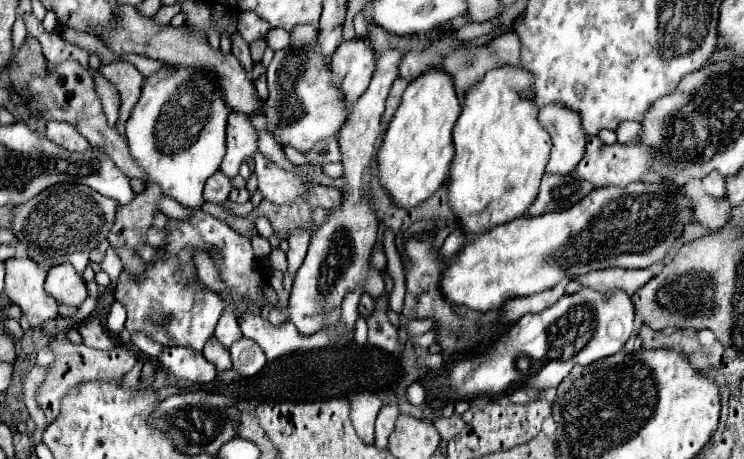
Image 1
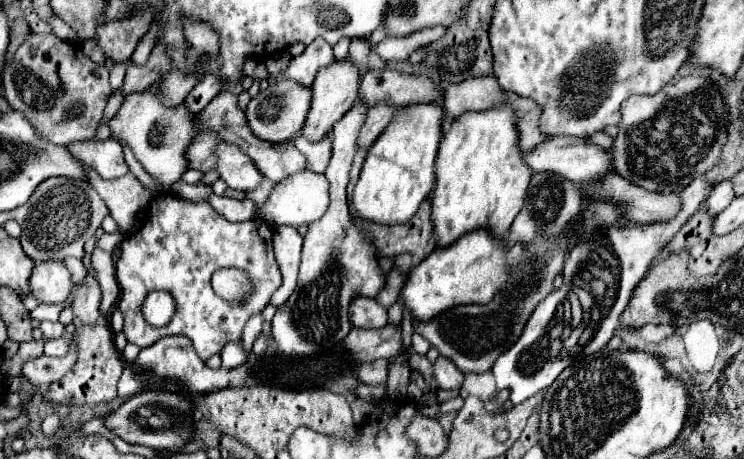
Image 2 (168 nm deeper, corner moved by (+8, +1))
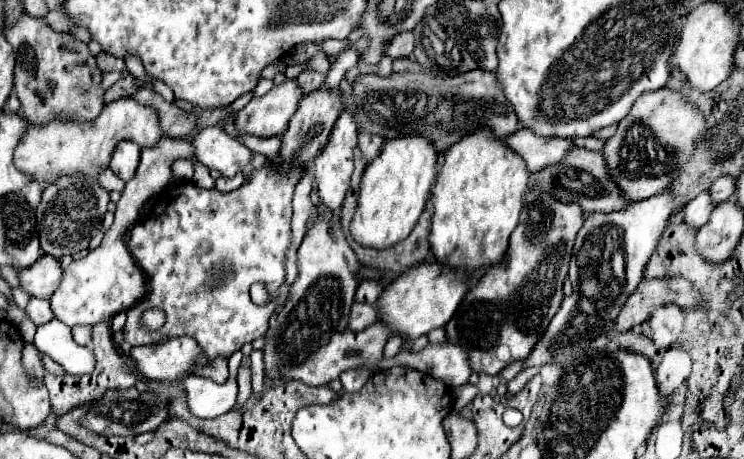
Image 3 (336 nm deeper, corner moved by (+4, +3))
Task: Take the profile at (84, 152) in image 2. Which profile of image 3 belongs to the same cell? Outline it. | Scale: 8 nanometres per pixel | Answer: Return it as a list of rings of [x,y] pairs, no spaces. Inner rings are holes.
[[[120,142],[112,154],[110,160],[110,168],[124,180],[128,182],[128,178],[132,178],[132,174],[136,174],[136,166],[140,162],[140,146],[136,146],[136,142]]]

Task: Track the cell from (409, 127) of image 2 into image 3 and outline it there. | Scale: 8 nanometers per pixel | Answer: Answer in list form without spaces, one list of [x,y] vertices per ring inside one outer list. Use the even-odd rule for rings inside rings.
[[[420,136],[386,140],[378,158],[374,158],[364,170],[358,206],[350,224],[352,238],[364,248],[376,250],[404,242],[426,206],[430,188],[436,180],[436,164],[438,152],[432,148],[432,142]]]

